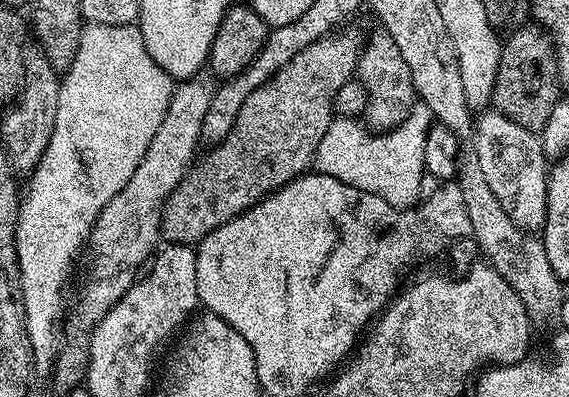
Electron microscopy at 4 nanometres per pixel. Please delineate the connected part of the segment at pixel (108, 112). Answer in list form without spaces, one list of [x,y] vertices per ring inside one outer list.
[[[86,23],[81,30],[81,50],[79,53],[79,68],[81,64],[81,84],[62,83],[61,93],[59,94],[58,110],[55,117],[55,130],[51,130],[51,142],[47,146],[47,150],[42,154],[37,167],[33,169],[28,177],[29,189],[23,192],[20,197],[20,212],[18,214],[17,228],[17,248],[19,274],[22,276],[22,294],[23,304],[26,307],[26,326],[27,334],[30,335],[31,350],[33,351],[34,366],[38,377],[48,377],[52,373],[54,363],[57,359],[59,351],[59,339],[57,340],[57,327],[61,324],[61,315],[66,315],[67,304],[65,308],[65,287],[69,284],[69,275],[73,272],[73,263],[77,260],[77,255],[82,255],[83,249],[86,247],[89,235],[93,232],[93,223],[99,218],[99,214],[109,202],[111,198],[115,198],[119,194],[119,190],[123,190],[123,186],[127,186],[127,182],[131,178],[131,174],[135,174],[135,166],[139,166],[139,162],[143,158],[143,154],[150,144],[151,138],[155,138],[155,130],[159,130],[159,124],[163,122],[163,114],[167,112],[167,106],[173,97],[175,81],[173,77],[167,75],[158,64],[153,61],[151,54],[147,54],[147,46],[143,46],[143,38],[141,37],[141,29],[133,24],[124,24],[123,26],[107,26],[106,24],[90,24]]]

